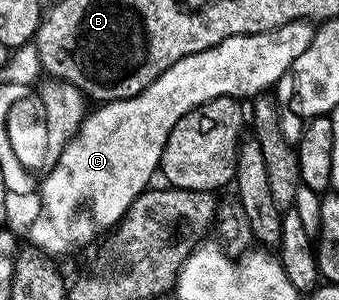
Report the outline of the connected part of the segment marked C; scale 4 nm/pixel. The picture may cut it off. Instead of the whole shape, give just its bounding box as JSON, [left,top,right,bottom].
[28,20,314,258]

